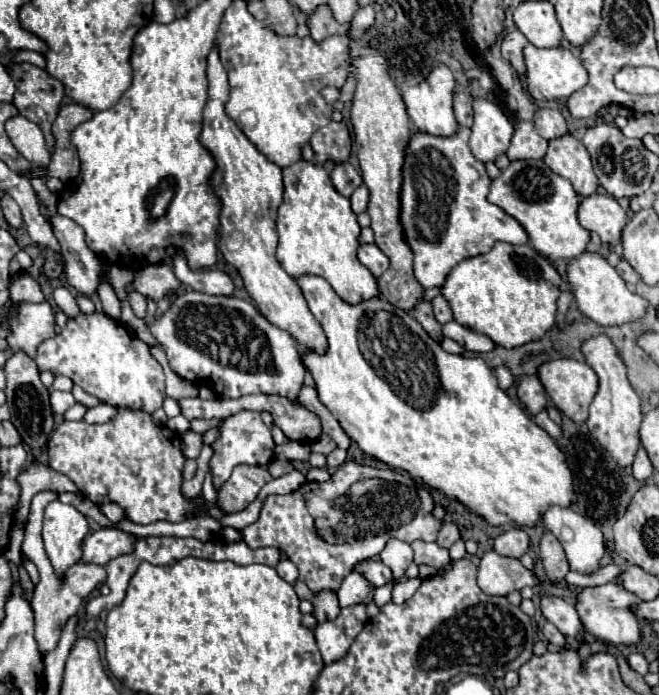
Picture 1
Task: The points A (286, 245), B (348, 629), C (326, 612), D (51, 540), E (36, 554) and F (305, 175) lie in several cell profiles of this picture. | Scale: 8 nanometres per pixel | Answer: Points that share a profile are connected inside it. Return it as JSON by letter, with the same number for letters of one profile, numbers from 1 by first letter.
{"A":1,"B":2,"C":3,"D":4,"E":5,"F":1}

